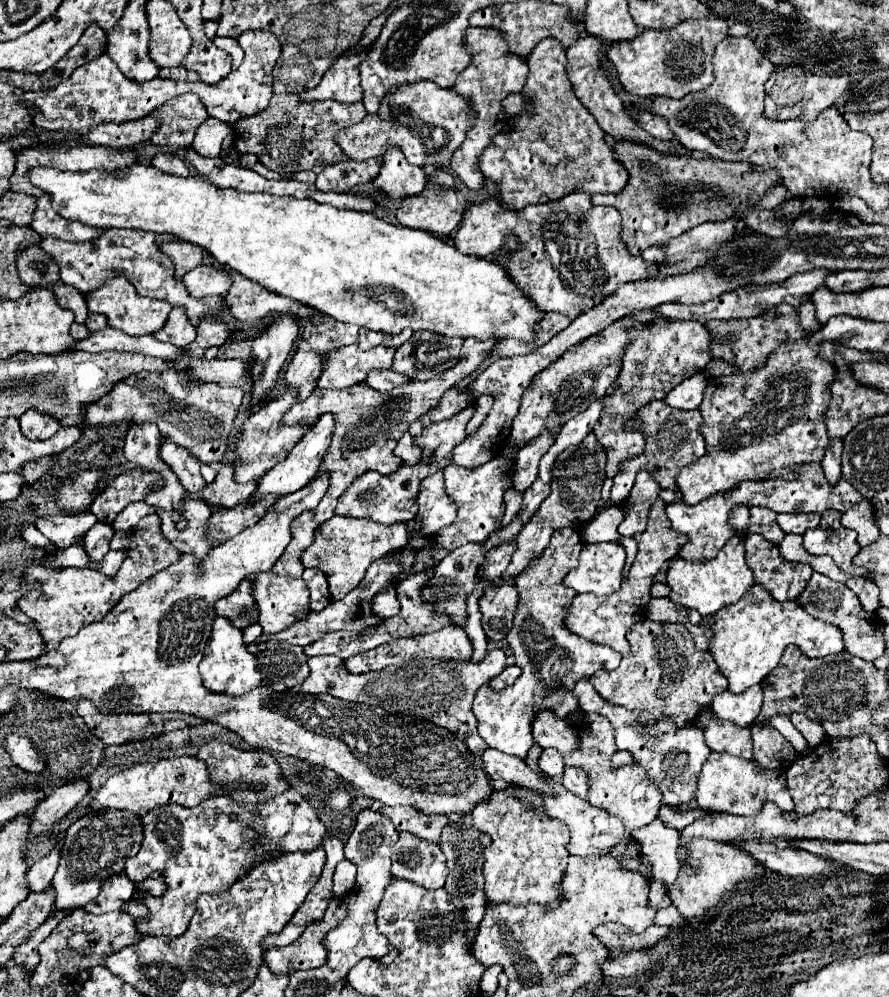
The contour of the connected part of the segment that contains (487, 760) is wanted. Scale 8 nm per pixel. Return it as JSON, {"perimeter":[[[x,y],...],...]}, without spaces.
{"perimeter":[[[486,748],[486,752],[482,752],[482,756],[478,756],[478,758],[484,766],[484,772],[492,780],[504,778],[510,784],[520,784],[524,788],[552,794],[552,788],[540,778],[540,774],[526,768],[524,760],[520,760],[518,756],[510,756],[510,754],[502,754],[494,748]]]}

